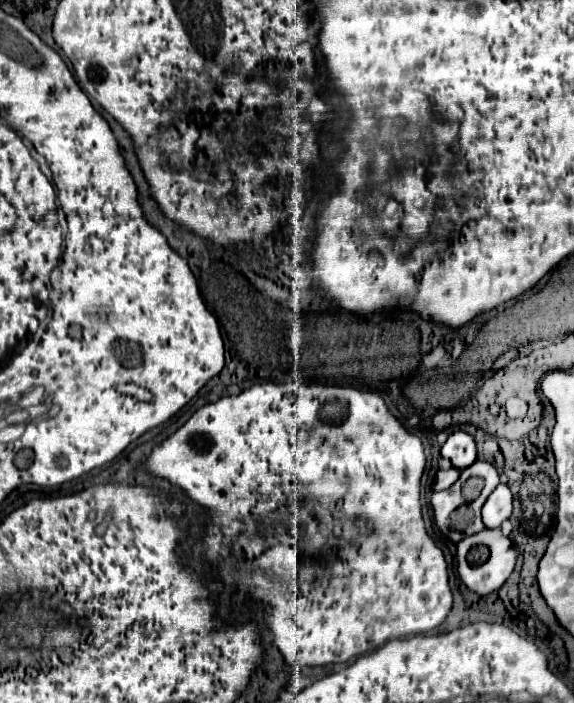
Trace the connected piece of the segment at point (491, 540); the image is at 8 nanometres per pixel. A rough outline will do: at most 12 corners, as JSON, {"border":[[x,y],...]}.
{"border":[[500,529],[456,545],[458,575],[476,595],[498,591],[518,551]]}

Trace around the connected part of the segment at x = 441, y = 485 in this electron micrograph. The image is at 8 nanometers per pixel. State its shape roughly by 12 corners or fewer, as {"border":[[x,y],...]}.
{"border":[[458,469],[436,473],[432,491],[448,489],[460,475]]}

